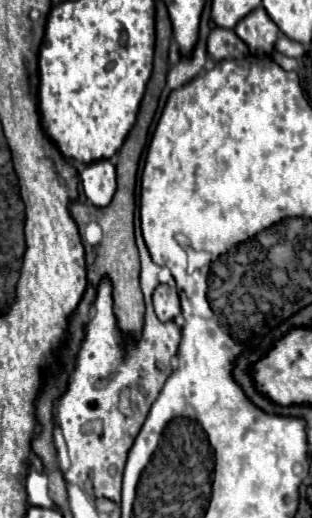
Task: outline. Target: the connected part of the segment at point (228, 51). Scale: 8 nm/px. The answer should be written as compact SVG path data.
M215 28L207 40L209 56L215 62L227 60L227 58L243 58L245 46L247 44L233 30L227 30L227 28Z

